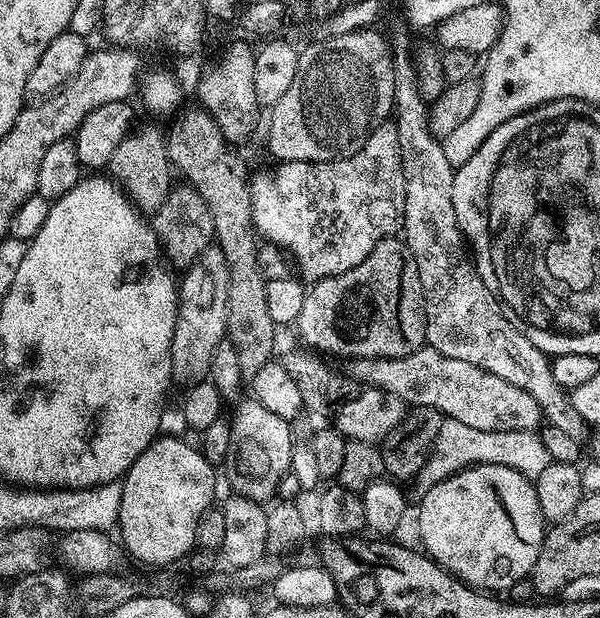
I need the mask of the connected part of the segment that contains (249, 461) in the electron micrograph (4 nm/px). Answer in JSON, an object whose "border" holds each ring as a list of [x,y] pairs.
{"border":[[[257,403],[238,405],[234,414],[228,417],[230,438],[228,439],[228,455],[224,462],[226,477],[235,494],[247,497],[259,503],[266,503],[278,492],[278,485],[290,470],[290,456],[296,447],[296,441],[290,434],[291,422],[280,419],[280,415],[272,415],[268,407]]]}

